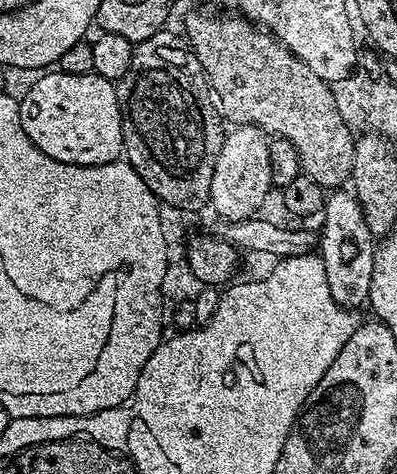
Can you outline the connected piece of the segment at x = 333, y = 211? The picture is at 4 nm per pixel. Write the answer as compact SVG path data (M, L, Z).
M335 190L324 199L321 209L323 233L317 236L317 255L322 258L329 294L340 306L355 306L368 299L371 290L373 238L364 222L363 211L347 190Z

